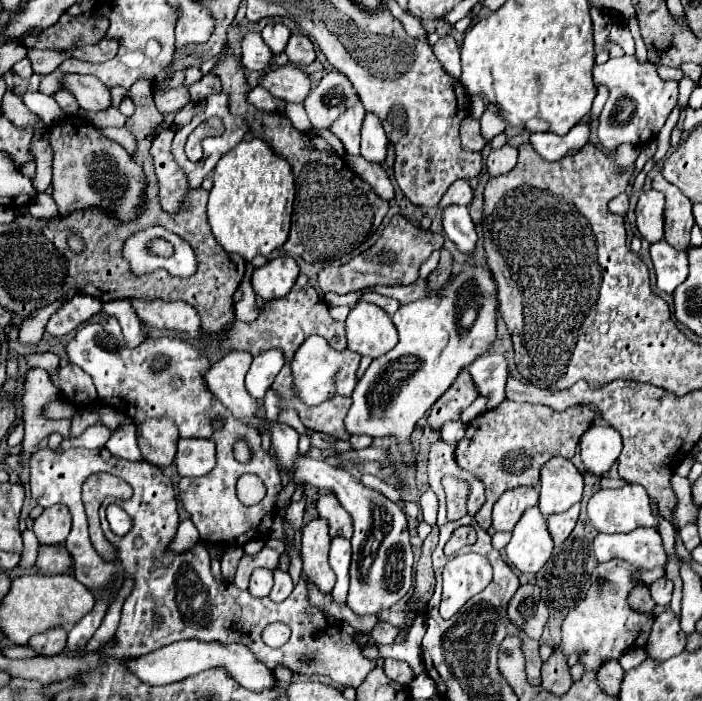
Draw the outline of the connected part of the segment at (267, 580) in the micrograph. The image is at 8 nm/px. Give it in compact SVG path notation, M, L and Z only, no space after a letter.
M255 568L251 574L251 582L249 582L249 592L257 598L267 596L269 590L273 586L273 572L267 568Z

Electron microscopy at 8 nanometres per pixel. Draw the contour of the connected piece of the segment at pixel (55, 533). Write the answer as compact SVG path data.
M55 504L43 510L33 522L33 532L41 544L61 544L71 532L71 514L63 504Z

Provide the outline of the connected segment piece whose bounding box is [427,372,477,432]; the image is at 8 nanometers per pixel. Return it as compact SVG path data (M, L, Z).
M461 372L457 382L453 382L453 388L449 388L449 392L445 392L445 396L441 396L437 404L433 404L427 416L429 428L441 432L445 422L461 420L461 412L469 408L475 402L475 398L477 398L477 390L469 372Z

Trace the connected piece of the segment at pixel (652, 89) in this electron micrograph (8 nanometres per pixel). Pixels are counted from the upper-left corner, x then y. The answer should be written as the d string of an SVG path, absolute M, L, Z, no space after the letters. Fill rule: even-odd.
M625 54L621 58L609 58L605 64L597 64L593 68L593 82L595 86L603 84L609 88L609 98L599 116L597 136L601 146L611 154L621 144L647 146L653 142L677 102L677 82L661 80L655 64L639 62L637 56Z

